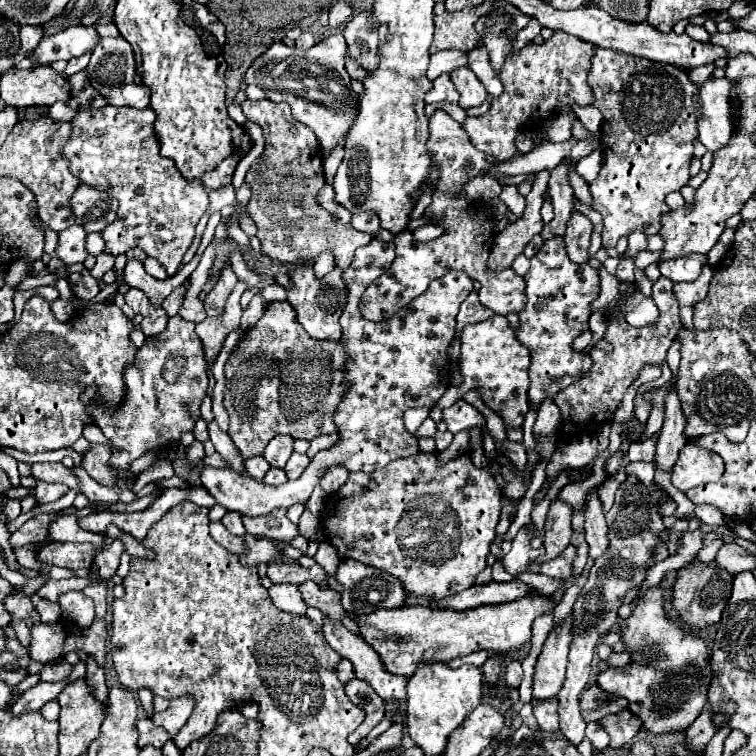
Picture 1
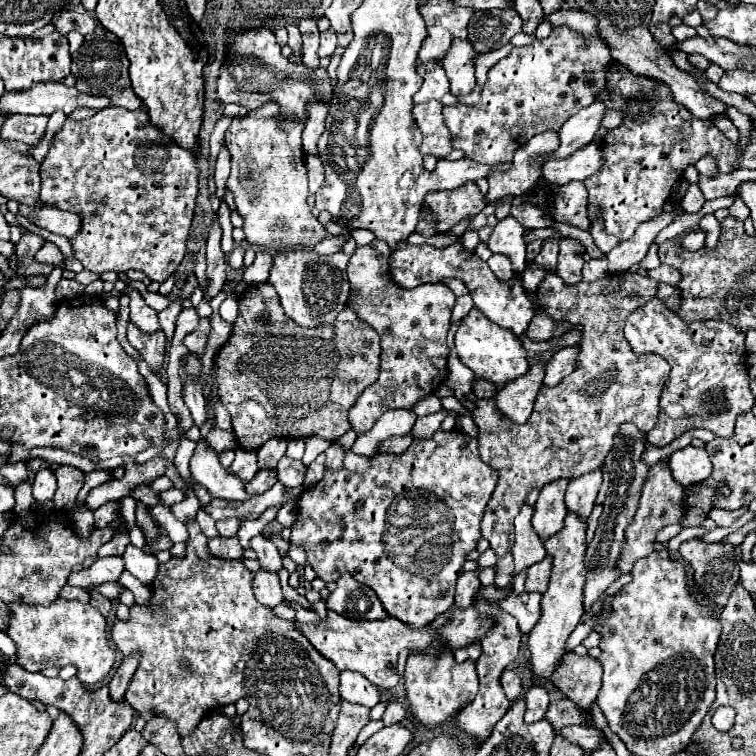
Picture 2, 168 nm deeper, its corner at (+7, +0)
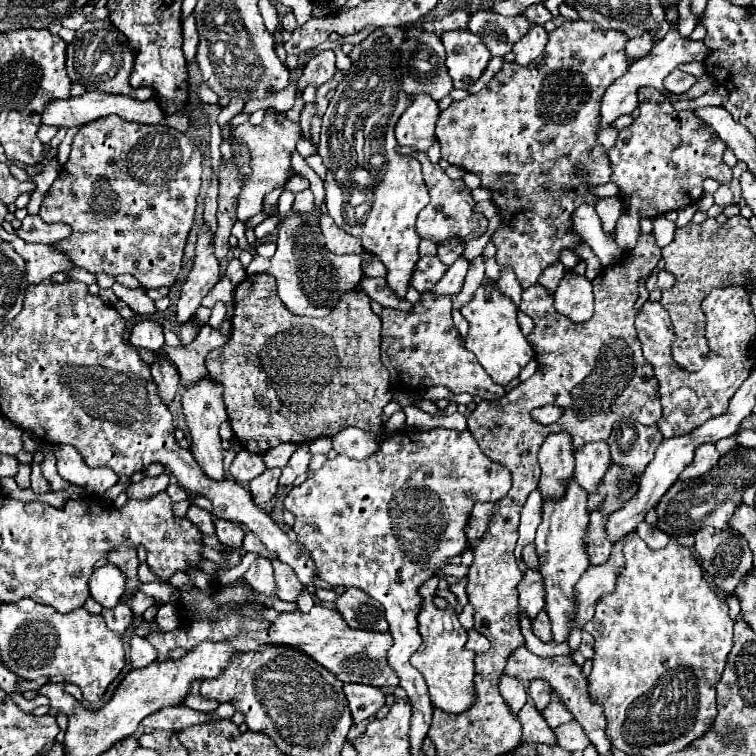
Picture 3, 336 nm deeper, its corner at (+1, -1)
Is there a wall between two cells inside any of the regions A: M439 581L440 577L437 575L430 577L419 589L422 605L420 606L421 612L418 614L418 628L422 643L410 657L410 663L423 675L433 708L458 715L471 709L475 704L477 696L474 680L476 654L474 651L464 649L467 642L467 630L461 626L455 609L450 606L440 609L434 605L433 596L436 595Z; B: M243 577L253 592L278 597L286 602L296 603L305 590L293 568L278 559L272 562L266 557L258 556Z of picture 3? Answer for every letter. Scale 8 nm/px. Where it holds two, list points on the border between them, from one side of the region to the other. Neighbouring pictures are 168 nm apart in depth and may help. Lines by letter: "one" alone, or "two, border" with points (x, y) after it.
A: one
B: two, border (272, 562), (274, 579), (276, 596)

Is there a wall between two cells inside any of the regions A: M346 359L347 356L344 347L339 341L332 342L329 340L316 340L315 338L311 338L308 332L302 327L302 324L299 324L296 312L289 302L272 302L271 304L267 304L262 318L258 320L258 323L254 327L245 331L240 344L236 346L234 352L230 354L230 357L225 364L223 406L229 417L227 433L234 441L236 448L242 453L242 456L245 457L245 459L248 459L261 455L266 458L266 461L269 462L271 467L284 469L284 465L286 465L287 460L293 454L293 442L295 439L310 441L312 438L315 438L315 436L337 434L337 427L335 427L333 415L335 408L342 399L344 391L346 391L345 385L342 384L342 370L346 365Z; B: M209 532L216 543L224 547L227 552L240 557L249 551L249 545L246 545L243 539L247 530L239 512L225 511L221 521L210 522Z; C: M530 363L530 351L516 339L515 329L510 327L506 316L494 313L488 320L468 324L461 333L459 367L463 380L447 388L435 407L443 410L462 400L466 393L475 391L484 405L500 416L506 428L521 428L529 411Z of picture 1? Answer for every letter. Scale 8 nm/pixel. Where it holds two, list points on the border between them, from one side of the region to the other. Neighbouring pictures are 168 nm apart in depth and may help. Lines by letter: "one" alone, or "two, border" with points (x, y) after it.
A: two, border (295, 438), (286, 434), (278, 434), (265, 446), (261, 455)
B: two, border (221, 521), (231, 533), (242, 537)
C: one

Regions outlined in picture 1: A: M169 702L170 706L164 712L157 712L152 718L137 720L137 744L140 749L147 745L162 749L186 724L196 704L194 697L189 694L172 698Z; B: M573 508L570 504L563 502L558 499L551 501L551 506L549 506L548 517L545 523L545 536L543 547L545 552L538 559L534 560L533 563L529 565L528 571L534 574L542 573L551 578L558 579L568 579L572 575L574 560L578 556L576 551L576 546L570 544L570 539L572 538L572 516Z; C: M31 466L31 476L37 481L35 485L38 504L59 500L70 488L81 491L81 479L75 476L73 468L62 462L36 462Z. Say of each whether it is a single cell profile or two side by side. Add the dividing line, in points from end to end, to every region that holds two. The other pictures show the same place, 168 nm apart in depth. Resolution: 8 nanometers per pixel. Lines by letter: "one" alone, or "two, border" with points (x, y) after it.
A: two, border (151, 718), (162, 727), (172, 737)
B: two, border (569, 543), (557, 556), (546, 561), (539, 568), (540, 572)
C: two, border (37, 481), (59, 482), (68, 489)

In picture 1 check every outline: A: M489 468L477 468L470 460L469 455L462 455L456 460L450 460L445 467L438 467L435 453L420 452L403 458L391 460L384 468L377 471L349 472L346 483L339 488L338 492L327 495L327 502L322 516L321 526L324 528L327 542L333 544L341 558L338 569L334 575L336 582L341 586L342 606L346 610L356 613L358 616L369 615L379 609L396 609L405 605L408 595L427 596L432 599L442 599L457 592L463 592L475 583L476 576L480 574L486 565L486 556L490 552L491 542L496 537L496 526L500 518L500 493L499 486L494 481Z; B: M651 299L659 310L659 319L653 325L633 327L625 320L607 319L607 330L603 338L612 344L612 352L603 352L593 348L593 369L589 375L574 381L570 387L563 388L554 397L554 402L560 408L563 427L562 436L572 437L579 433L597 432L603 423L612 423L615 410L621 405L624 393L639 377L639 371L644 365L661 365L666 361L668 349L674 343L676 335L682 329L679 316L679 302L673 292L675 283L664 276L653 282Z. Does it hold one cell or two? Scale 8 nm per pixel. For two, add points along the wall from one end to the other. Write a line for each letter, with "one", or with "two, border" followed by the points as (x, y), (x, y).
A: two, border (341, 559), (352, 557), (395, 575), (403, 583), (408, 594)
B: one

